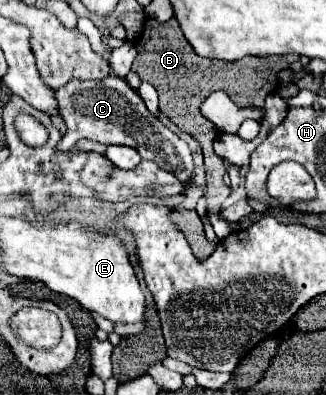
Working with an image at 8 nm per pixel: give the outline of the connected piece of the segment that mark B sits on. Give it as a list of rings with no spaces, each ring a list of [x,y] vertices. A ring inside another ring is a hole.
[[[146,19],[144,23],[144,33],[136,41],[136,59],[132,65],[132,71],[138,73],[138,77],[150,85],[156,87],[160,95],[160,111],[178,125],[184,133],[192,135],[204,153],[204,165],[206,165],[206,189],[204,197],[208,199],[208,209],[214,211],[216,215],[220,213],[222,201],[228,197],[230,187],[222,181],[226,167],[224,161],[218,159],[218,155],[212,149],[212,143],[218,135],[218,129],[200,115],[200,103],[216,89],[226,89],[226,93],[232,97],[232,101],[240,107],[246,105],[256,105],[262,107],[264,99],[278,89],[278,73],[284,67],[290,67],[292,61],[298,57],[246,57],[240,61],[212,61],[212,59],[202,59],[194,53],[192,45],[186,41],[182,35],[178,21],[170,19],[166,23],[160,23],[156,19]]]

